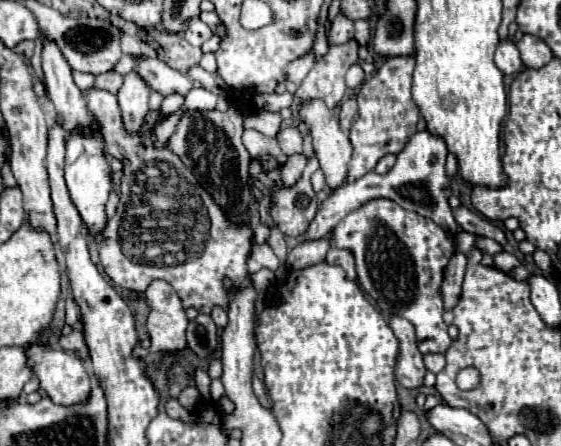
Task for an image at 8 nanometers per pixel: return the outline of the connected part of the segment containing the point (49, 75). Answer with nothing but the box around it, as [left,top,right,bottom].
[42,36,92,128]

